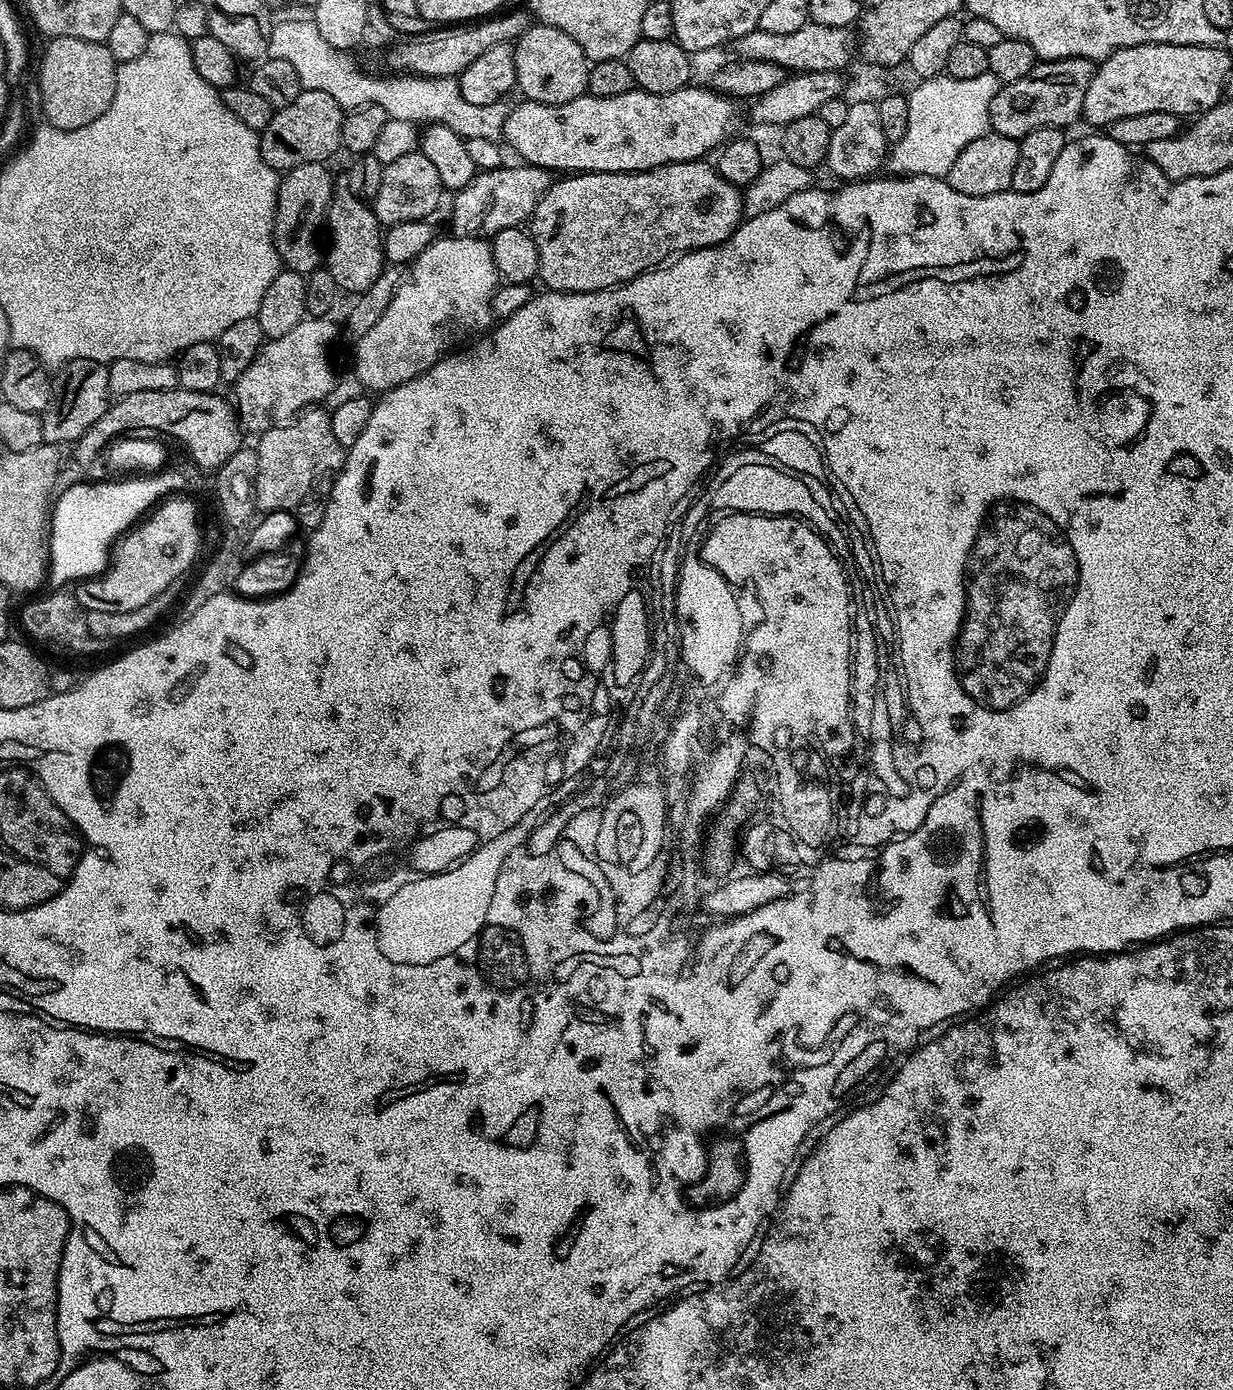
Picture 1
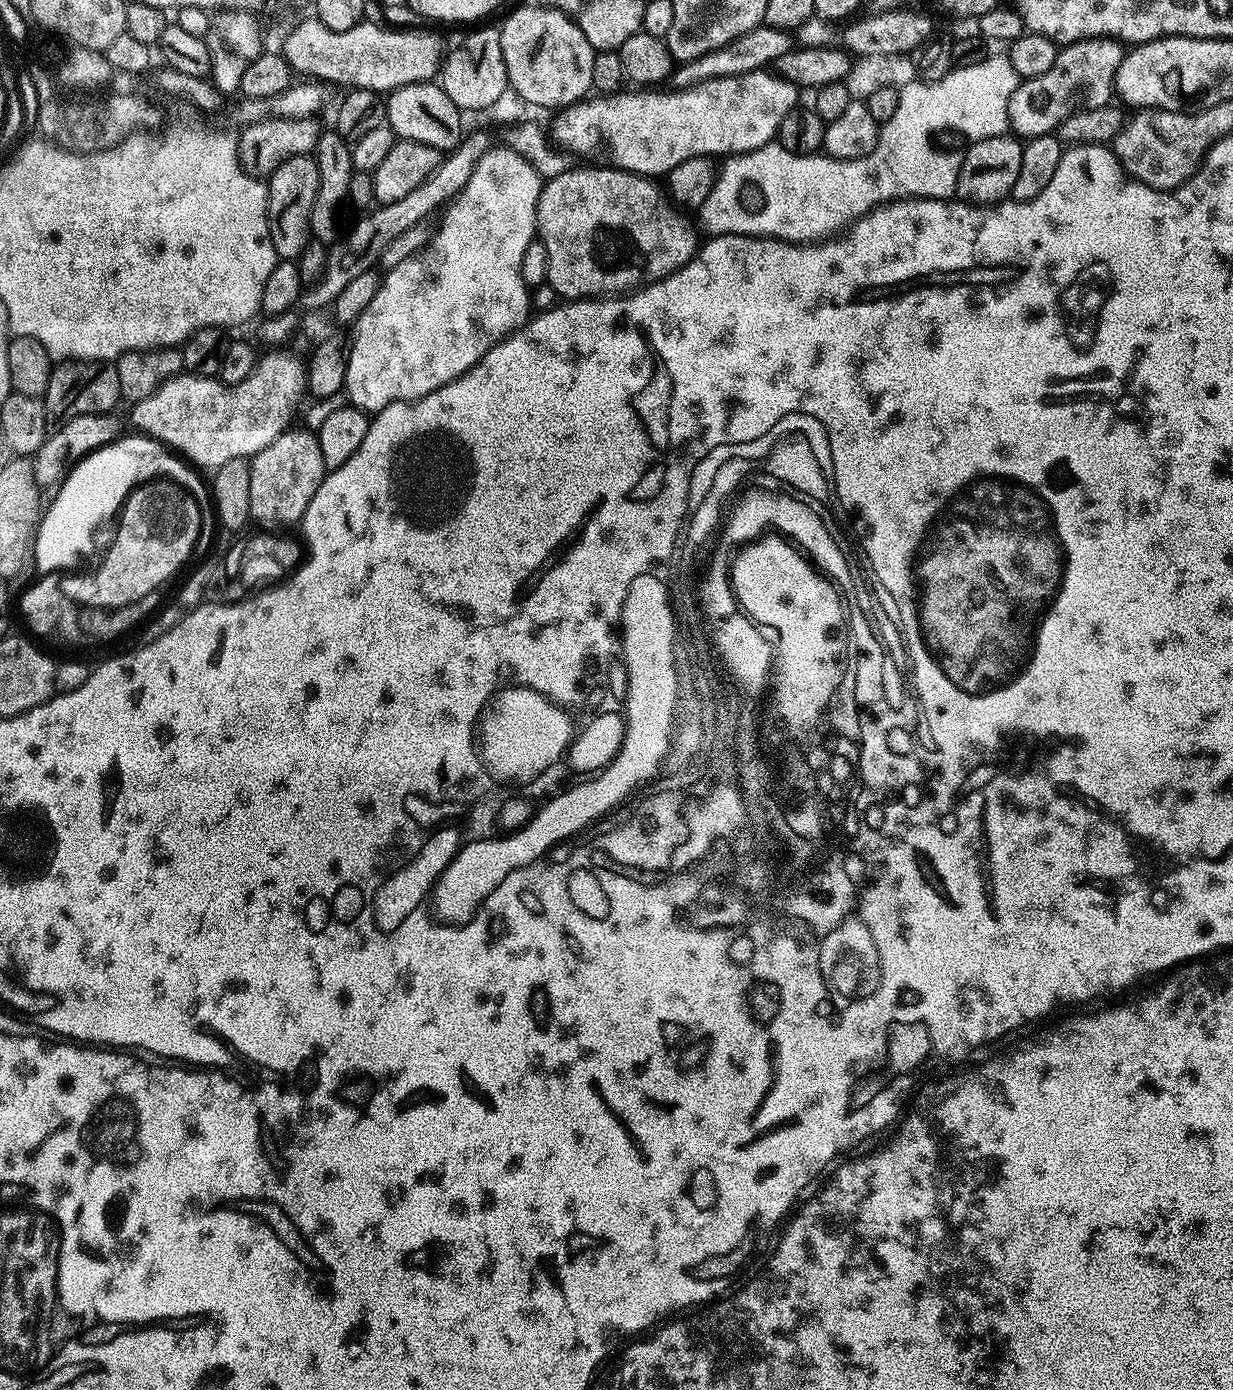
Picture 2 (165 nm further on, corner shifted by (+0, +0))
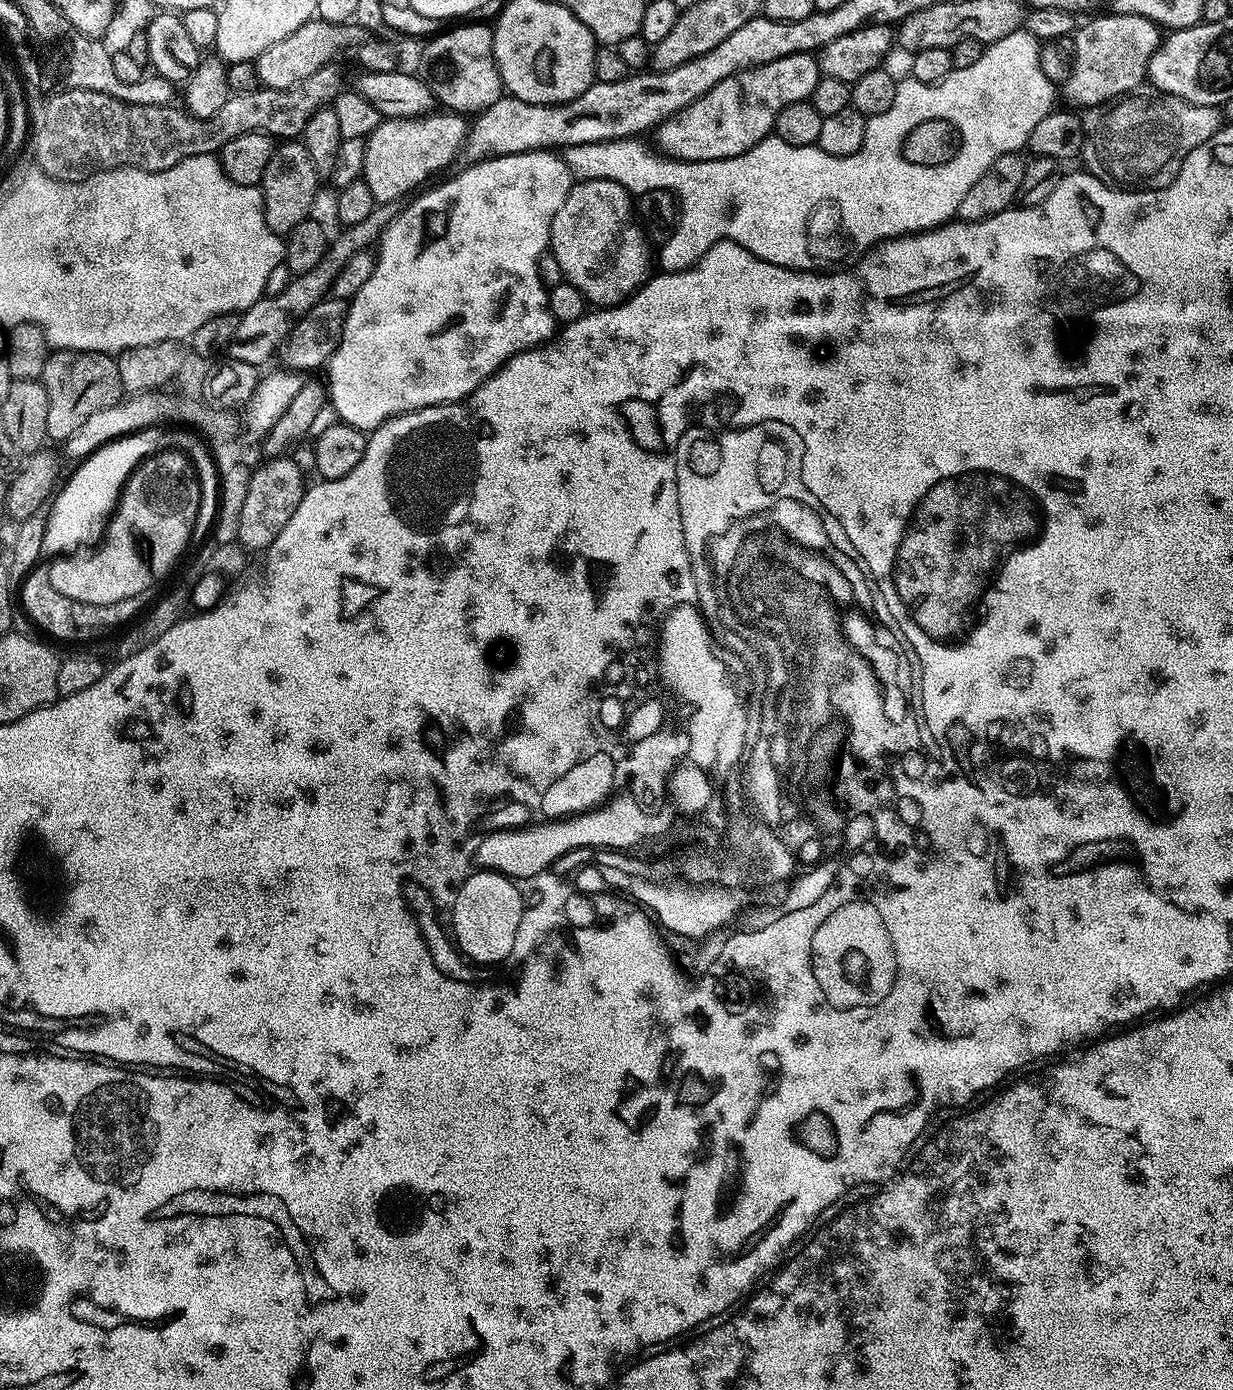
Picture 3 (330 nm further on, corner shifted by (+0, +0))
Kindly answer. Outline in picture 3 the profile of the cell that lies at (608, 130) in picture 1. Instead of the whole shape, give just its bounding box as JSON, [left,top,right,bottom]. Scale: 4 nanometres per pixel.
[654,52,820,160]

